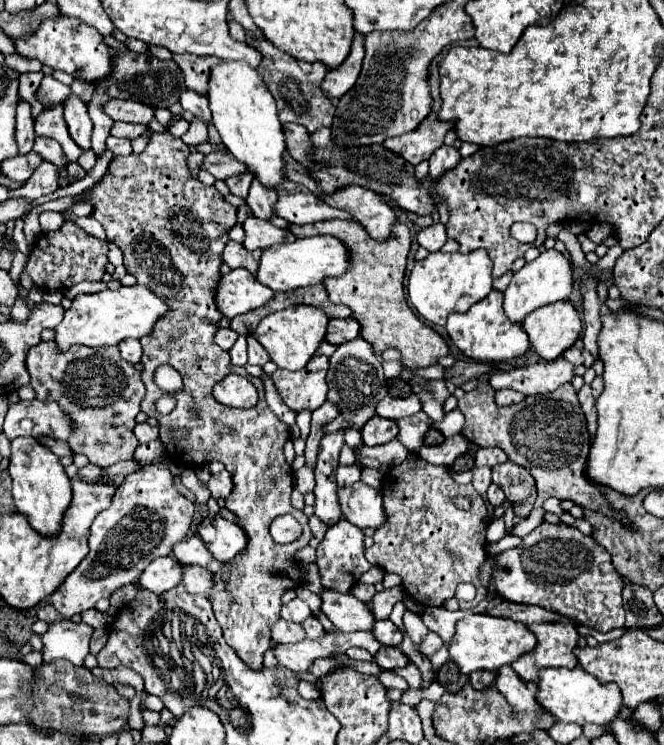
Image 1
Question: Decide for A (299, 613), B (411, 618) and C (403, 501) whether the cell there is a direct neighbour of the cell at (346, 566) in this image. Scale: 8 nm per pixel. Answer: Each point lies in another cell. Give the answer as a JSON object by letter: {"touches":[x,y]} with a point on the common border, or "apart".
{"A":"apart","B":"apart","C":{"touches":[367,559]}}

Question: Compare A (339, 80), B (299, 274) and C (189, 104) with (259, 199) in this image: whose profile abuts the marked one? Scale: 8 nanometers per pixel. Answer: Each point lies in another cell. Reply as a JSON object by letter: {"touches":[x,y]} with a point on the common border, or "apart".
{"A":"apart","B":"apart","C":"apart"}

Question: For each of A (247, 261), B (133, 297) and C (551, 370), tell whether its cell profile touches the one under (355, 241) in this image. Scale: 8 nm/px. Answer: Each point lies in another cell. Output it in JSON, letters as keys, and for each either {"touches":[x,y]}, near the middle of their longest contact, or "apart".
{"A":"apart","B":"apart","C":"apart"}

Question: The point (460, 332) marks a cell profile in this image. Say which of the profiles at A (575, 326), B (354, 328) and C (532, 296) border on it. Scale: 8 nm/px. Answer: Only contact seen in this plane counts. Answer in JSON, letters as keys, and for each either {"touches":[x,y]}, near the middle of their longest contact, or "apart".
{"A":{"touches":[527,334]},"B":"apart","C":{"touches":[506,313]}}

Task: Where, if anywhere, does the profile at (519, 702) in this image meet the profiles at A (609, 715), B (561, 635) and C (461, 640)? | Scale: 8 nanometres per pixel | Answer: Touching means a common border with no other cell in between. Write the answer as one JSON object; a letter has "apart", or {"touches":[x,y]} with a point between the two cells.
{"A":{"touches":[539,701]},"B":{"touches":[520,676]},"C":{"touches":[502,666]}}

